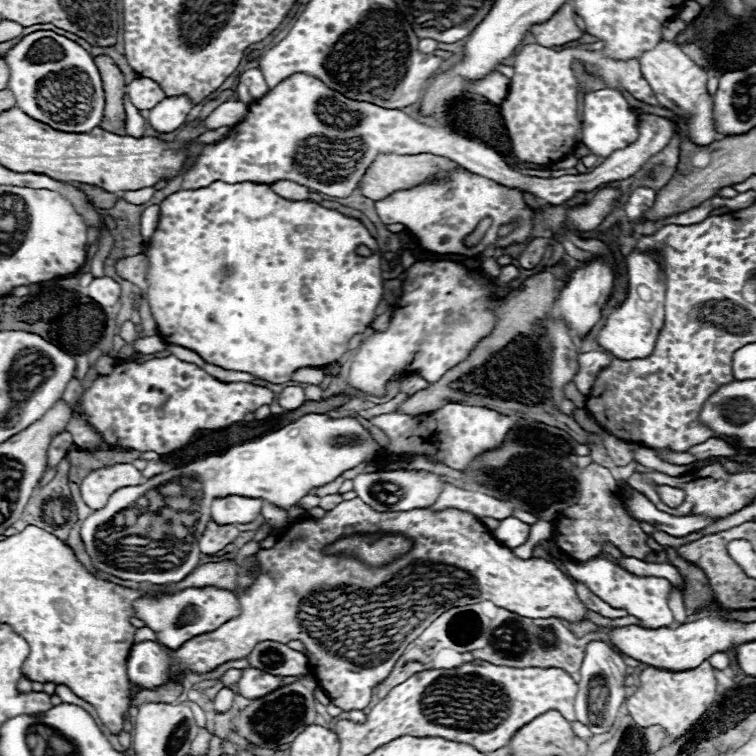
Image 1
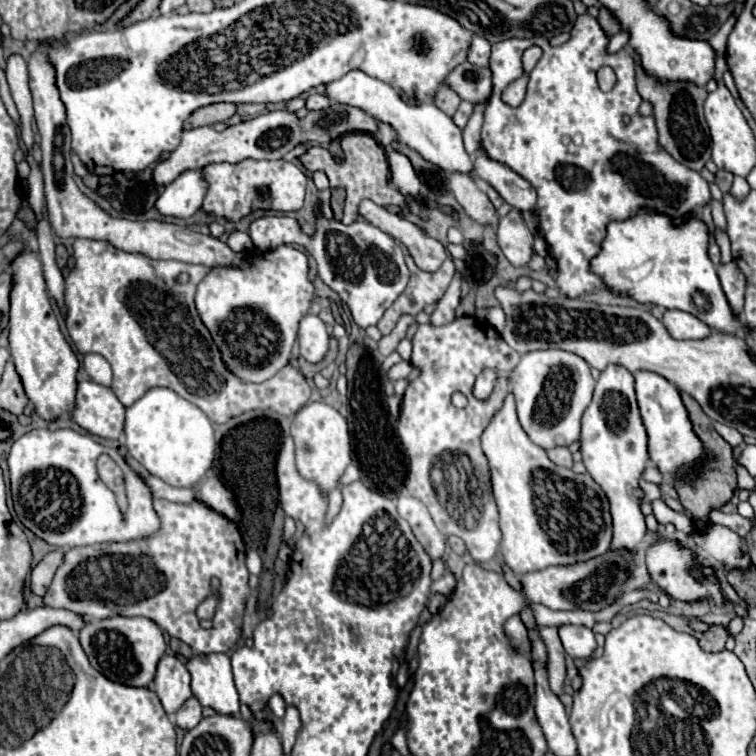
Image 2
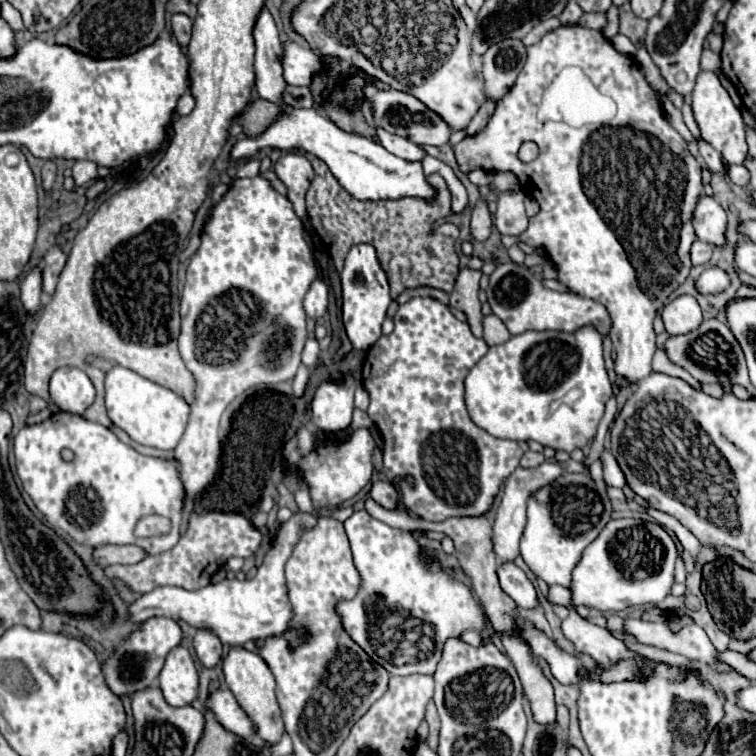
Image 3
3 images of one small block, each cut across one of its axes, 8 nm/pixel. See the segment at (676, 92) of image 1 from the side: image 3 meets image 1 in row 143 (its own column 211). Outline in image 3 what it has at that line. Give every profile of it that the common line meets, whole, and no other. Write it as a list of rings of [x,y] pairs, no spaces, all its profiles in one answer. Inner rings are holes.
[[[218,688],[206,700],[206,708],[216,716],[216,720],[232,734],[240,738],[254,736],[254,724],[246,716],[246,712],[238,706],[234,694],[228,688]]]

